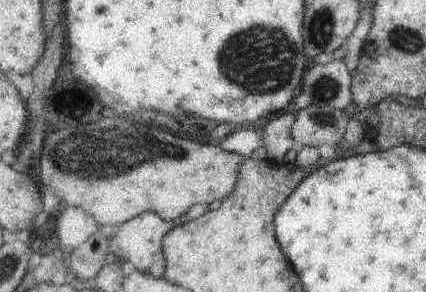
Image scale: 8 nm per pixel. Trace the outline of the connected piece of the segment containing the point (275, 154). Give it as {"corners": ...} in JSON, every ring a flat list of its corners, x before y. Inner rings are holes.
{"corners":[[282,112,270,117,262,128,261,134,266,148,265,161,268,164,283,164,283,155,293,148,293,139,289,134,293,121,293,112]]}

